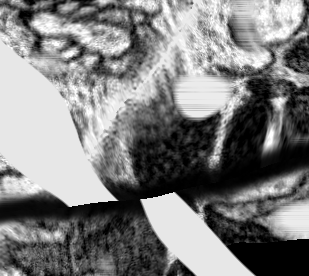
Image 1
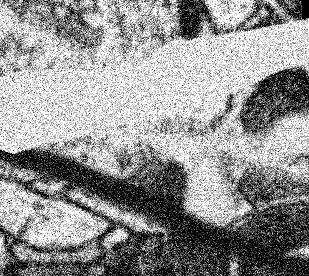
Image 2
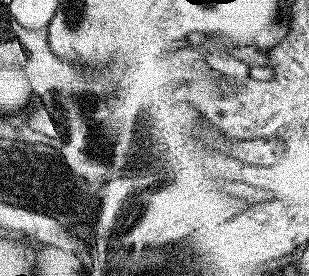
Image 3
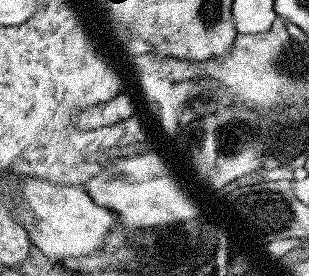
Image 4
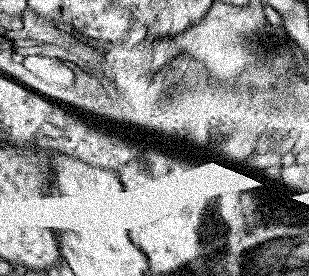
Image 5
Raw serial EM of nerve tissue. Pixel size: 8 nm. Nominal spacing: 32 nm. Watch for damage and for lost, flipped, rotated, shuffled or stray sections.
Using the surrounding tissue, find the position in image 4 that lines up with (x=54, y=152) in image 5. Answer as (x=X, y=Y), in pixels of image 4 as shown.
(x=26, y=180)

